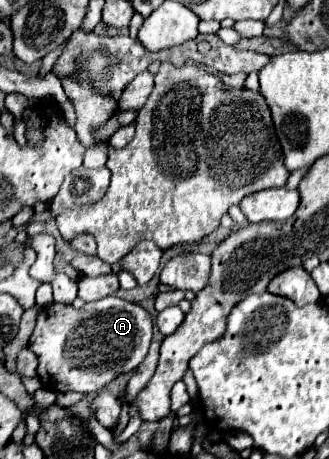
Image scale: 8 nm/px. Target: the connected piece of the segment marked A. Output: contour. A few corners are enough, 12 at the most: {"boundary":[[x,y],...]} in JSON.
{"boundary":[[108,296],[50,304],[28,348],[54,392],[98,392],[146,358],[154,322]]}

